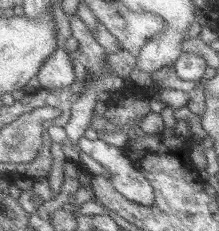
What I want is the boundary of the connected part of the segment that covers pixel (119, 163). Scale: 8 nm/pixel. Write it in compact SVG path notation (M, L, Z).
M86 137L78 139L80 153L86 153L110 173L110 184L124 199L136 205L151 206L153 202L152 186L146 178L132 166L122 146L104 143L100 138L90 141Z

